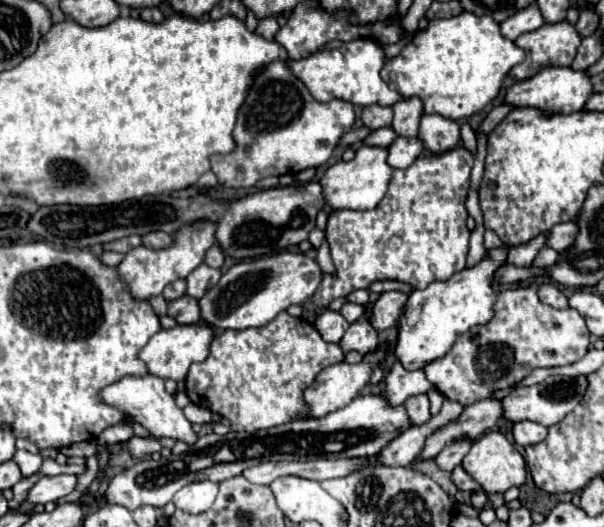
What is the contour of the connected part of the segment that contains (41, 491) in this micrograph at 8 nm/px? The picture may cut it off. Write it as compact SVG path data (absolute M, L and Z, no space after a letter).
M56 475L40 479L28 493L28 499L20 505L20 511L32 511L38 503L58 501L72 493L78 485L78 475Z

